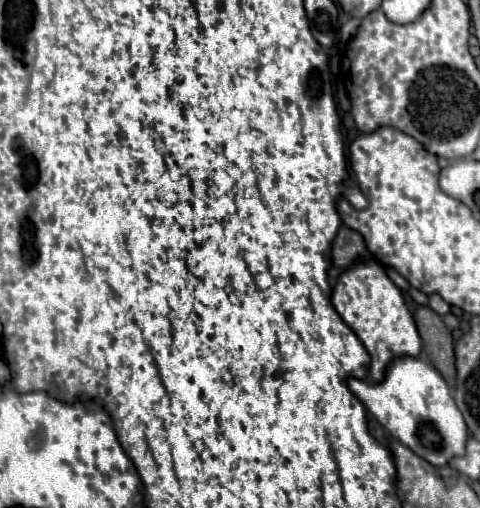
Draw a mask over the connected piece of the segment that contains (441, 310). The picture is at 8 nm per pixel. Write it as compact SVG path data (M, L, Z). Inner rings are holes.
M429 296L429 308L431 308L433 312L437 312L439 316L449 314L449 310L451 310L451 306L449 306L441 296Z

